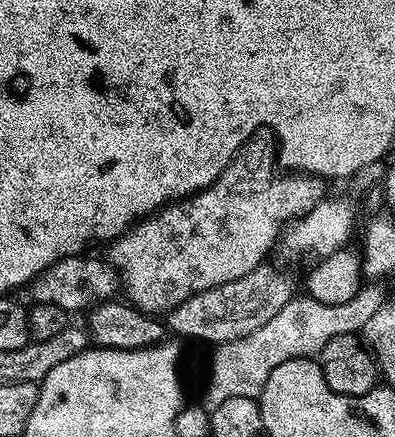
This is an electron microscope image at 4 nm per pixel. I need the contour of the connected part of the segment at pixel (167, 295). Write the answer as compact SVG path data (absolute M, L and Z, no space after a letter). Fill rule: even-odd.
M259 129L207 189L182 201L172 201L151 216L136 221L127 232L110 242L108 249L111 250L105 257L119 274L122 292L127 292L126 300L145 313L166 315L173 307L185 303L185 299L201 291L209 291L209 287L221 287L221 283L241 279L241 275L249 275L249 271L264 264L283 230L299 217L304 217L325 197L324 178L293 172L279 175L283 177L271 177L271 168L274 170L276 165L275 134L270 129Z

